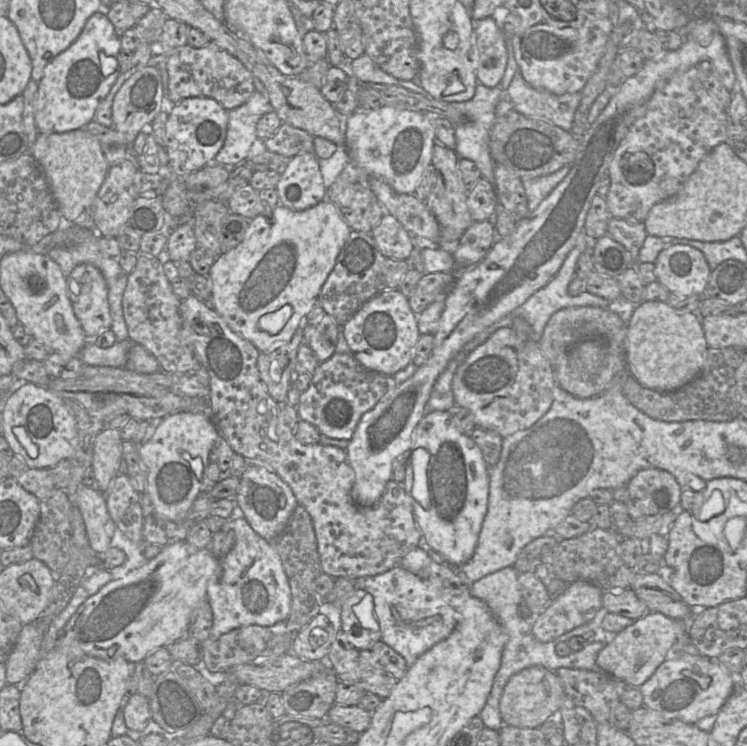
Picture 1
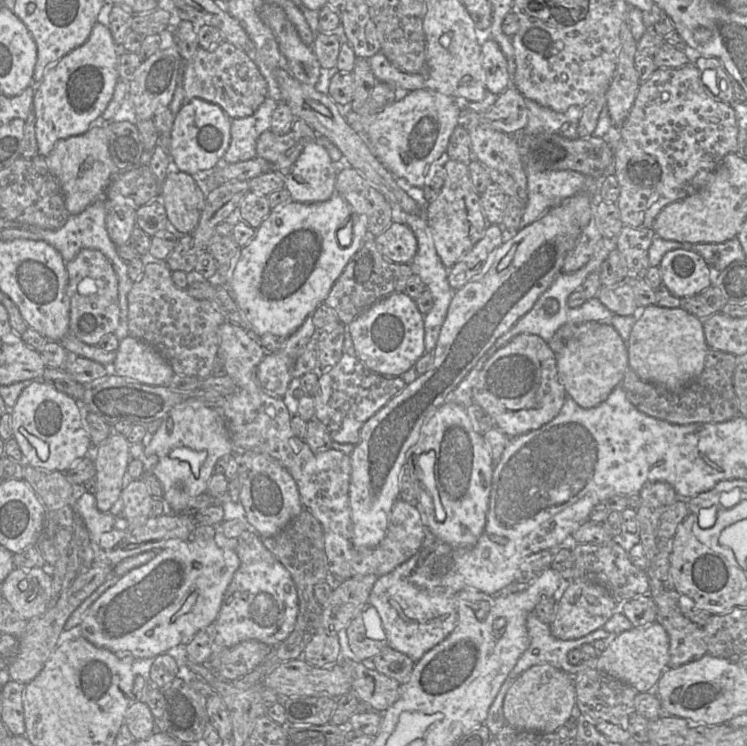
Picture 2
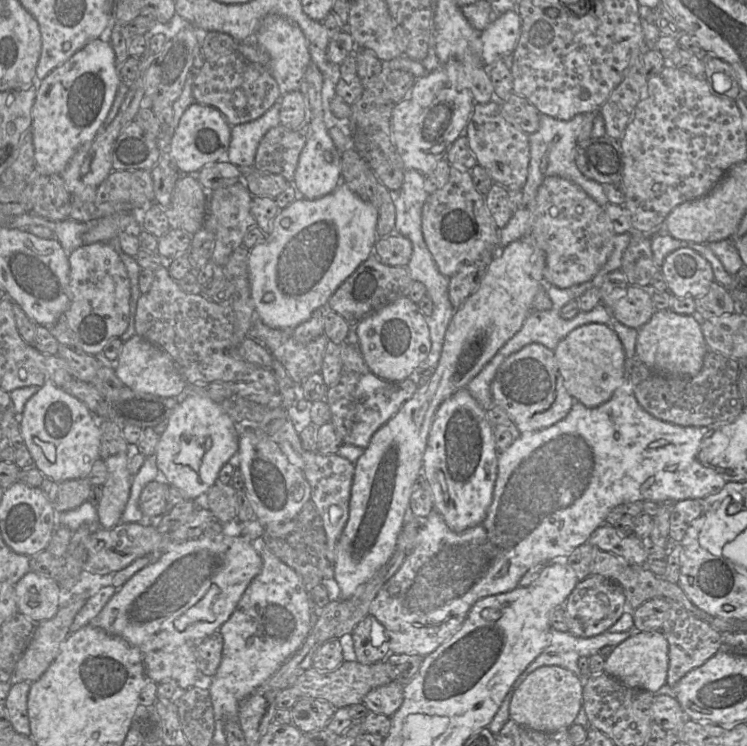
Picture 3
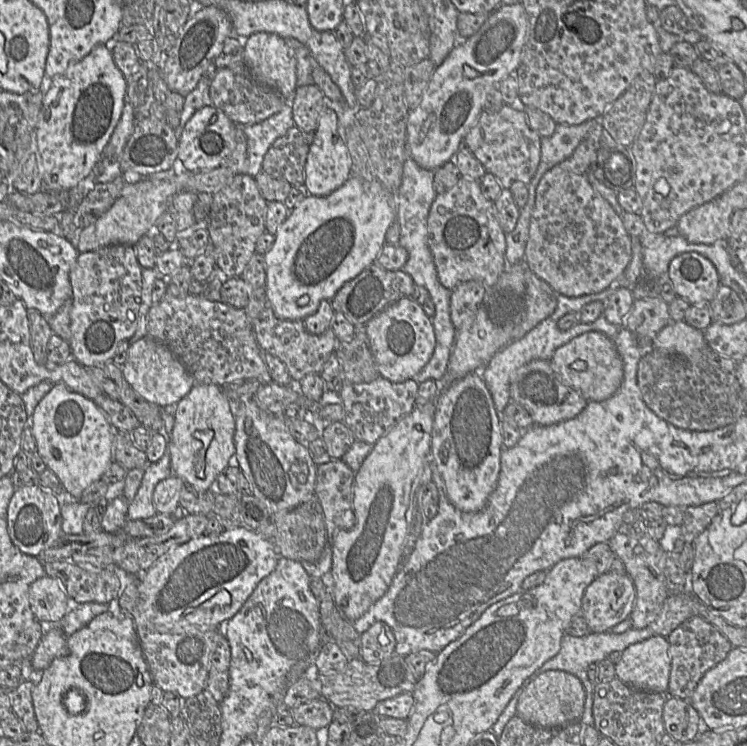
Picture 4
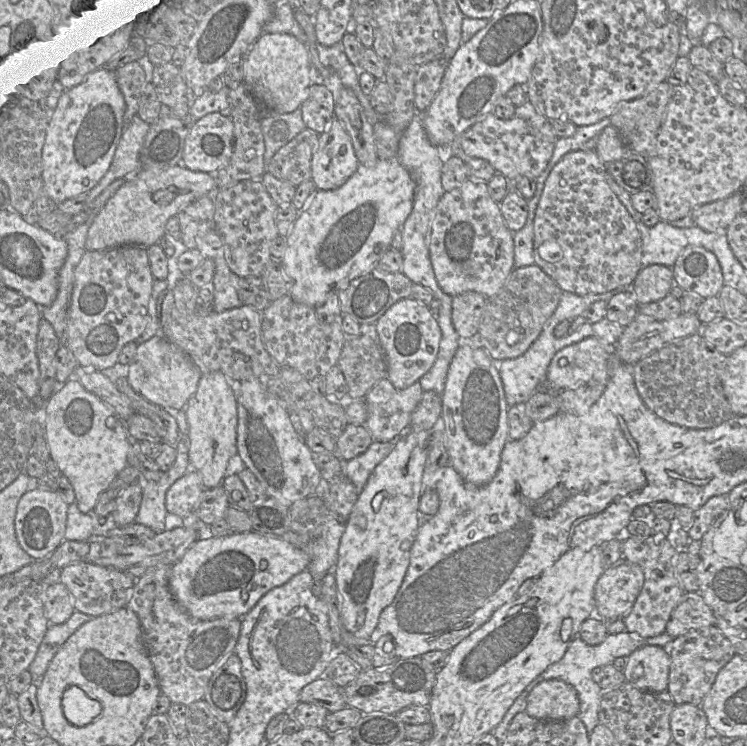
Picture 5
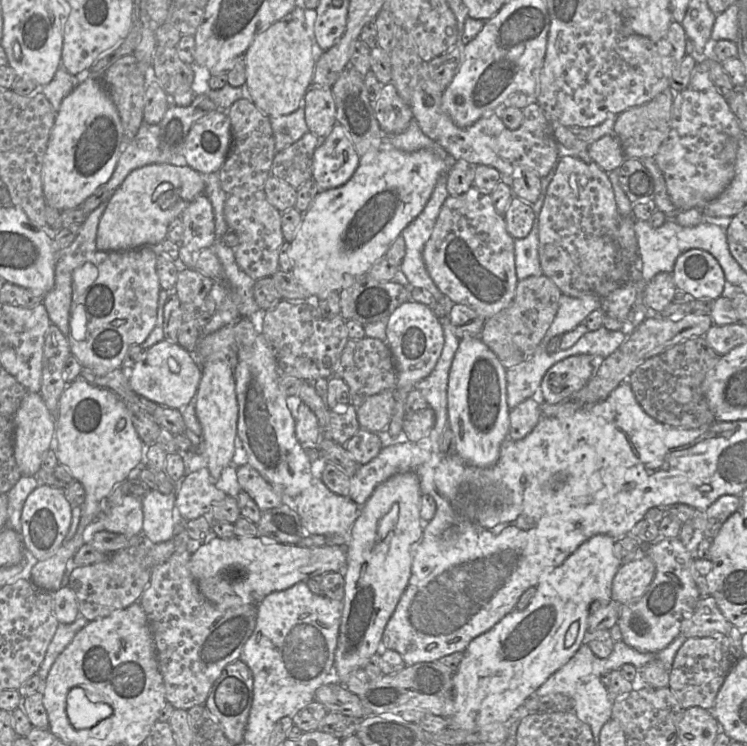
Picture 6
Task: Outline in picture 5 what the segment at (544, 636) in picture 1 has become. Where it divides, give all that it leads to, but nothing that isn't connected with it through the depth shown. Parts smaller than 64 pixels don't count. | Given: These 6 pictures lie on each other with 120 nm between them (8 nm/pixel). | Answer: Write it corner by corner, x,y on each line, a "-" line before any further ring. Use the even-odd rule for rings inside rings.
621,560
619,563
606,567
594,587
595,614
608,623
624,618
631,610
644,583
644,573
637,564

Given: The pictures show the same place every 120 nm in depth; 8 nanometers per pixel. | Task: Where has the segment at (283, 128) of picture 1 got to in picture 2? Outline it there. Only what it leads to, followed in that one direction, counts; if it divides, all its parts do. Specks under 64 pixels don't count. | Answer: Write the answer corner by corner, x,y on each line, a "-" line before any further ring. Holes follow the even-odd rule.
295,119
286,134
277,135
270,129
264,131
257,140
256,156
268,161
273,171
285,178
302,149
315,139
314,130
304,120

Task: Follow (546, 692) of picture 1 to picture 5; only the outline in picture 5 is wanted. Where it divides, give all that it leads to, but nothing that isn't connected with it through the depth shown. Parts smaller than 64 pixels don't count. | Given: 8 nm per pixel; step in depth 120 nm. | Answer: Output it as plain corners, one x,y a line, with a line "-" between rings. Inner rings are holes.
548,679
529,693
525,712
541,720
564,720
577,715
579,699
576,690
560,679

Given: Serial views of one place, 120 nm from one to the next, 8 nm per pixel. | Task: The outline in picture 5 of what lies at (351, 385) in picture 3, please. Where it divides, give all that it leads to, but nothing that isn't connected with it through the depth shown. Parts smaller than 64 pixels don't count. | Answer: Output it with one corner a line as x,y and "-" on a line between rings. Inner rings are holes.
387,377
381,379
364,398
368,409
364,426
374,441
394,441
408,431
423,392
419,381
400,390

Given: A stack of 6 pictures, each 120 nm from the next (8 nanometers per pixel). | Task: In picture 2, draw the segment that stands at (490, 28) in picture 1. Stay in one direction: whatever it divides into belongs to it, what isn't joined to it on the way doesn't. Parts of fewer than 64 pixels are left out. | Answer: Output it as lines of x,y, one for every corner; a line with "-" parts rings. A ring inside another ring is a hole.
487,35
481,39
481,54
486,88
489,92
500,95
511,85
507,60
499,44

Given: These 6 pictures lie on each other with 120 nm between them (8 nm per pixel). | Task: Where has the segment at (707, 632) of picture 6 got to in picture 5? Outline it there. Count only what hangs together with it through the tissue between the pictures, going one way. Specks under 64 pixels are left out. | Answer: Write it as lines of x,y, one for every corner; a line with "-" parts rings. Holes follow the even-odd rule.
685,592
667,622
665,633
674,637
691,629
716,625
716,615
698,592

